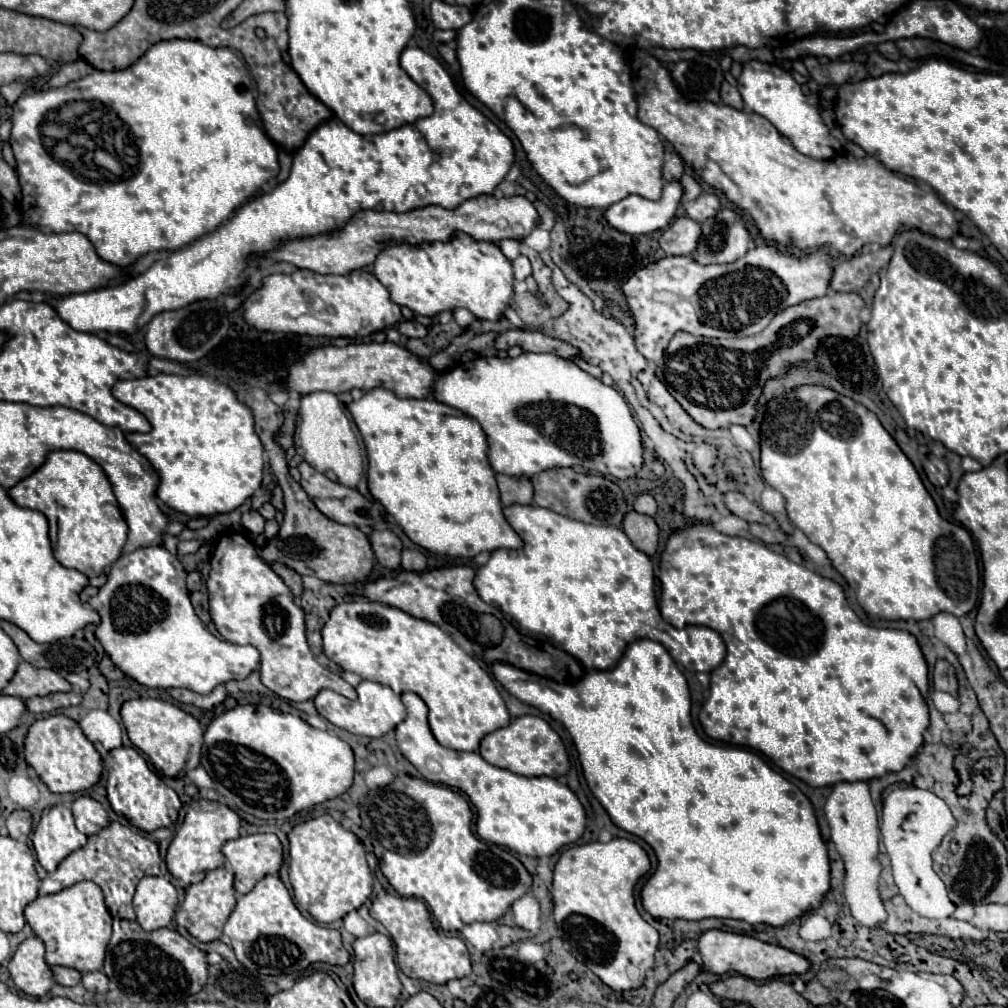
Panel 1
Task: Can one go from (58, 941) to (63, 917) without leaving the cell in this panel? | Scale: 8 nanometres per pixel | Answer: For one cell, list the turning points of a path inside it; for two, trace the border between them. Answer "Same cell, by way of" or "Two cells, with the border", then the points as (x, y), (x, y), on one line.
Same cell, by way of (62, 930)

